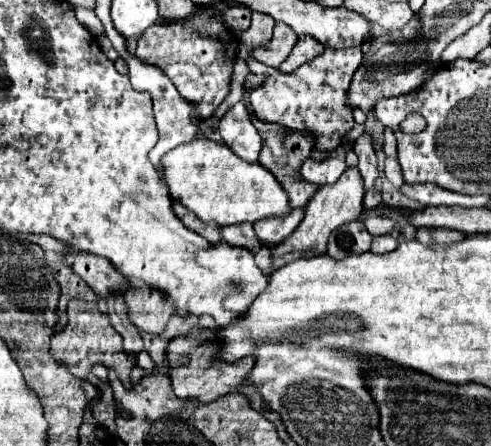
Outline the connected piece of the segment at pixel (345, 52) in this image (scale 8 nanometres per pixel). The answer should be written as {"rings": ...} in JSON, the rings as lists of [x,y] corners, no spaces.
{"rings":[[[244,44],[238,48],[238,56],[248,62],[250,72],[266,76],[264,82],[250,92],[250,106],[254,116],[262,122],[280,124],[292,132],[310,134],[314,146],[320,152],[330,152],[346,142],[346,134],[354,128],[352,106],[346,104],[346,94],[354,72],[363,61],[361,47],[326,48],[322,56],[308,60],[294,72],[278,72],[278,68],[268,68],[258,60],[252,60],[248,50],[244,56]]]}

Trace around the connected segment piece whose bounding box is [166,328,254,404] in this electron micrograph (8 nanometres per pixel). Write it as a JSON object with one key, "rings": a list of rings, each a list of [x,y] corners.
{"rings":[[[194,328],[190,332],[190,336],[194,340],[180,340],[176,338],[172,344],[170,344],[170,350],[166,354],[168,358],[168,376],[170,376],[170,382],[172,382],[172,390],[174,394],[180,398],[180,400],[192,400],[192,402],[200,402],[200,404],[206,404],[206,402],[212,402],[220,396],[226,396],[230,392],[236,392],[238,386],[242,386],[242,380],[246,378],[250,366],[254,364],[254,358],[242,358],[238,362],[218,362],[214,358],[214,346],[210,342],[206,342],[210,336],[212,336],[212,330],[208,328]]]}

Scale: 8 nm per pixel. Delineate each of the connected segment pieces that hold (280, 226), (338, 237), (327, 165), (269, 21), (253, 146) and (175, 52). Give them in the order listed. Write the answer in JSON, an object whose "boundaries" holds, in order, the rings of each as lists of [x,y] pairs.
{"boundaries":[[[[278,216],[274,220],[258,220],[258,224],[254,224],[254,232],[264,242],[280,244],[290,232],[294,232],[298,220],[300,216],[294,222],[288,222],[288,218],[278,218]]],[[[354,220],[340,226],[334,234],[330,234],[326,254],[336,260],[342,260],[350,254],[364,254],[370,250],[370,242],[372,236],[366,232],[364,224],[360,220]]],[[[308,158],[300,166],[300,176],[310,184],[324,186],[324,184],[332,184],[344,170],[346,170],[344,158],[326,158],[324,162],[316,162]]],[[[252,12],[252,24],[246,32],[242,32],[240,40],[252,48],[256,46],[266,46],[272,40],[272,28],[274,28],[274,18],[260,14],[260,12]]],[[[232,108],[226,116],[220,118],[220,136],[224,144],[242,160],[252,162],[258,158],[262,138],[252,124],[252,118],[246,108]]],[[[200,6],[206,12],[196,12],[188,20],[174,20],[152,24],[140,38],[136,46],[136,58],[146,64],[162,68],[166,76],[174,82],[184,100],[192,100],[194,110],[200,118],[210,118],[216,108],[224,102],[230,92],[230,78],[236,62],[238,36],[230,32],[218,18],[214,8]]]]}

